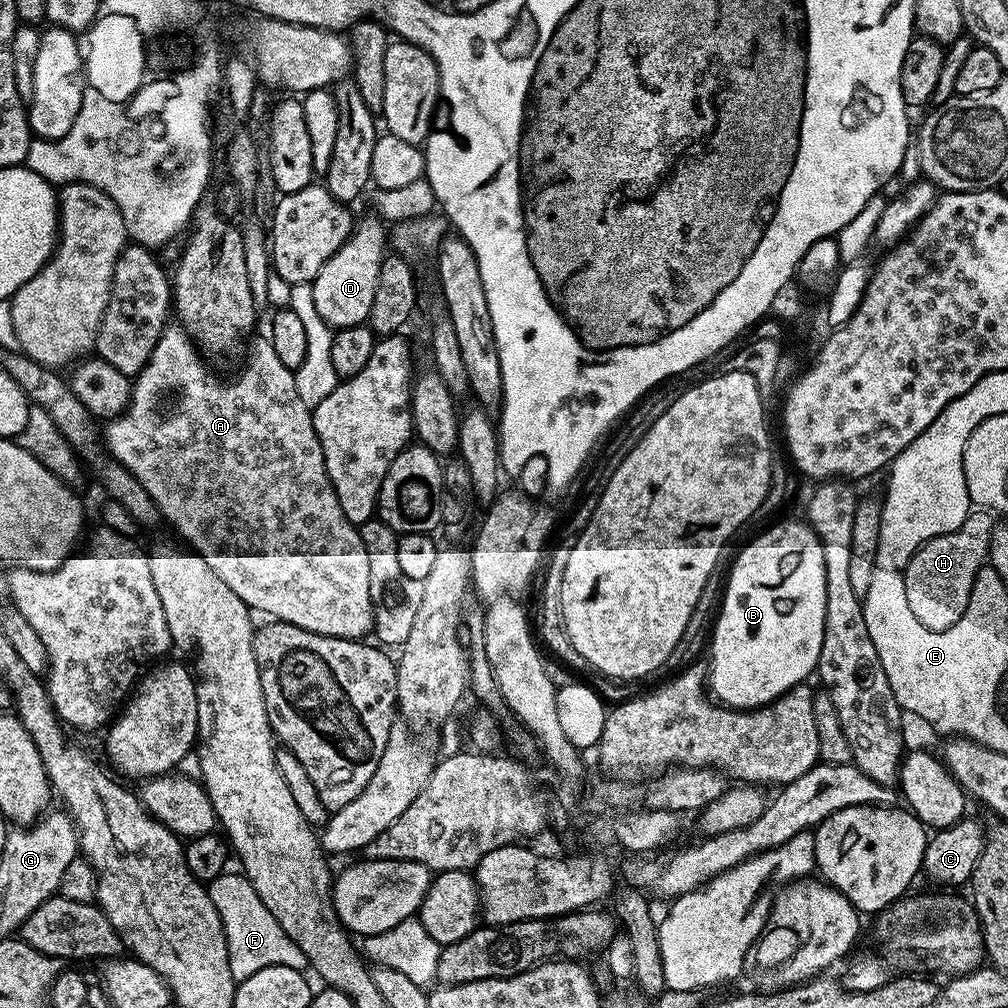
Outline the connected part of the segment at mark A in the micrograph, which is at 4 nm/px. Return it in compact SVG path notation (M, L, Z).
M169 323L158 346L154 346L154 354L150 354L150 362L146 362L140 375L132 380L132 397L128 407L119 416L107 421L105 428L108 429L105 432L103 429L102 440L106 445L107 455L118 461L126 470L130 470L130 474L134 474L134 478L138 478L138 482L146 486L150 498L154 498L154 502L160 507L161 517L176 527L177 534L185 540L181 541L191 551L206 558L210 570L214 570L214 574L218 574L218 578L222 578L222 582L226 582L226 586L230 586L230 590L234 590L234 594L238 594L238 598L246 602L248 609L257 613L265 612L268 615L265 617L273 621L293 624L314 634L337 636L343 640L364 640L375 626L367 548L363 545L359 527L352 524L350 518L342 514L342 506L338 506L338 494L334 494L334 486L326 474L322 446L314 430L312 409L306 406L306 402L302 402L302 398L298 398L295 371L282 366L271 339L255 340L251 341L247 349L248 365L241 370L240 377L237 380L219 380L214 373L208 372L209 365L200 355L200 349L190 339L187 330L179 323Z

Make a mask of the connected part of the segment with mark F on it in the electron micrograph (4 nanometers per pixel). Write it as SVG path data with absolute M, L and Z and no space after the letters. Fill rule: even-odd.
M225 874L207 885L210 898L222 918L222 926L228 943L230 958L230 974L234 974L237 982L250 978L250 974L258 974L258 970L266 970L266 966L290 966L301 970L309 967L306 954L298 950L296 943L278 926L274 914L266 910L262 898L254 890L247 876Z

